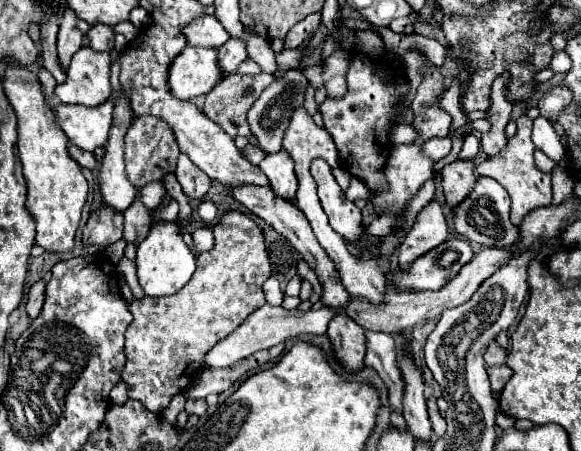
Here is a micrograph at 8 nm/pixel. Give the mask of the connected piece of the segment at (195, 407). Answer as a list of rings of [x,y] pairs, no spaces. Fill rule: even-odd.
[[[187,398],[185,412],[187,412],[187,414],[197,414],[197,416],[203,416],[203,414],[207,412],[207,402],[205,402],[205,400],[193,400],[193,398]]]

